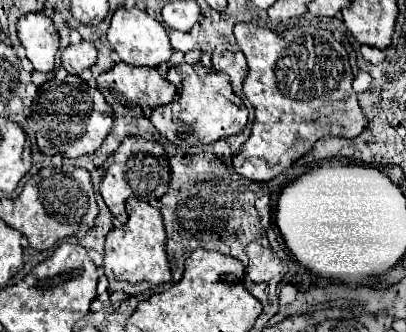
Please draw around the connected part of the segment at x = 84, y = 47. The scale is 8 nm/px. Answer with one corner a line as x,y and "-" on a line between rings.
80,41
78,45
68,45
60,59
70,75
80,75
84,69
96,63
96,47
88,41

